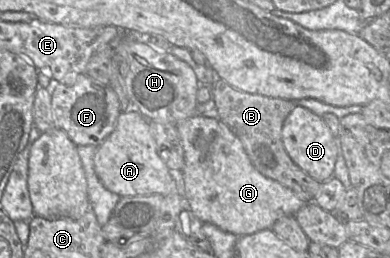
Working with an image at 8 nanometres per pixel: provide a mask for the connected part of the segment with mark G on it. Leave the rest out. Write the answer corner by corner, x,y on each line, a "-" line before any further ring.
196,113
180,121
177,128
184,149
183,195
187,209
203,223
212,223
237,236
251,235
271,229
278,219
295,215
306,204
289,188
261,174
252,164
240,139
220,119

